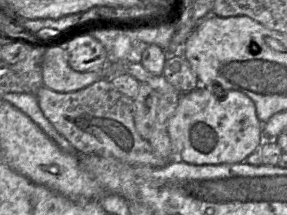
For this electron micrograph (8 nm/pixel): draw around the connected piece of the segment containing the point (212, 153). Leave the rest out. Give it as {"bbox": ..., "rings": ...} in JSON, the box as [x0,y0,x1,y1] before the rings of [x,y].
{"bbox":[168,88,265,165],"rings":[[[196,88],[181,94],[174,114],[168,120],[168,134],[176,158],[193,165],[218,165],[245,162],[247,157],[265,141],[263,123],[258,119],[254,102],[244,93],[229,90],[222,91]]]}

